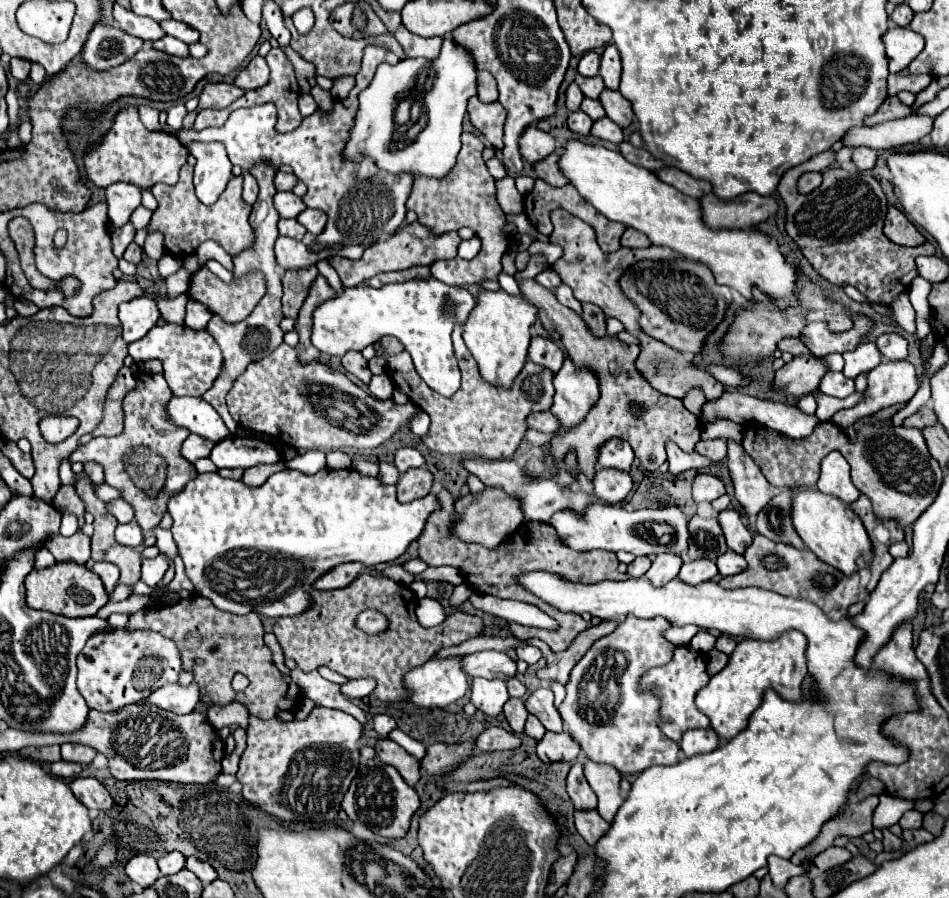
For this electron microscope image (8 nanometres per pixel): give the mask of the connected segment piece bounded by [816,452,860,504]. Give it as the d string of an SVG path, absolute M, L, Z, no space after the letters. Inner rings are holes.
M830 452L822 460L822 474L816 486L820 488L820 492L832 494L846 504L852 504L856 502L856 498L860 498L858 488L850 480L850 466L840 452Z

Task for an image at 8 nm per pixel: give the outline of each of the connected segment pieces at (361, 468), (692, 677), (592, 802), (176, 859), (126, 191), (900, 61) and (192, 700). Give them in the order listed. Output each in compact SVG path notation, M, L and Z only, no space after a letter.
M352 460L352 468L358 470L360 474L366 474L366 476L378 476L378 464L376 462L368 462L368 460Z
M680 646L676 648L672 662L652 668L648 670L642 678L640 678L640 690L650 690L656 696L660 696L660 730L674 742L680 742L680 736L684 730L688 728L706 728L710 726L710 720L696 708L694 704L694 696L700 688L704 688L708 684L710 676L706 674L706 664L700 656L700 652L688 648L688 646Z
M576 762L568 774L568 796L572 798L576 810L594 810L596 808L596 794L592 792L590 784L586 782L580 762Z
M170 852L168 856L162 856L162 858L158 860L160 872L162 872L164 876L170 876L170 874L180 872L180 870L184 868L184 864L186 864L186 858L184 858L180 852Z
M112 184L106 188L108 216L116 228L130 220L130 214L140 206L140 188L134 184Z
M894 26L884 34L884 44L892 74L902 72L924 50L924 38L910 28L900 26Z
M194 682L188 686L168 684L168 686L152 692L152 696L146 702L156 704L158 708L174 712L174 714L188 714L200 702L200 690L196 688Z

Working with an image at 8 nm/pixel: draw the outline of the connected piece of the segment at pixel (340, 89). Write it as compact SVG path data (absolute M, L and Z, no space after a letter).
M342 76L342 78L334 80L334 86L332 86L330 92L332 92L334 98L348 98L352 86L354 86L354 78L352 76Z

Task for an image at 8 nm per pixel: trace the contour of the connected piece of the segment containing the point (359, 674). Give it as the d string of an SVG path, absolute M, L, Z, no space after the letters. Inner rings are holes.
M360 574L350 586L340 590L310 590L314 604L306 612L298 616L278 618L274 624L274 634L284 650L286 658L292 658L300 670L310 672L320 666L328 666L330 670L346 676L346 678L376 678L378 686L374 696L382 702L400 702L404 700L402 678L406 672L424 664L432 658L440 648L462 644L468 638L480 636L484 624L478 616L470 616L464 612L452 612L440 626L424 628L416 620L416 600L412 598L412 590L404 584L398 584L382 574ZM362 610L378 610L388 616L390 626L384 634L366 636L354 626L358 612Z

